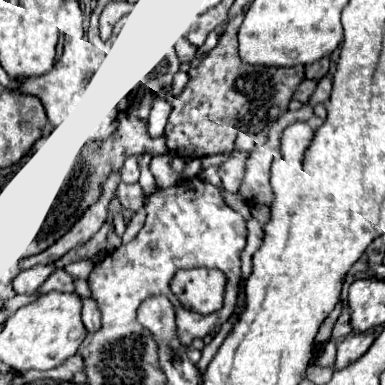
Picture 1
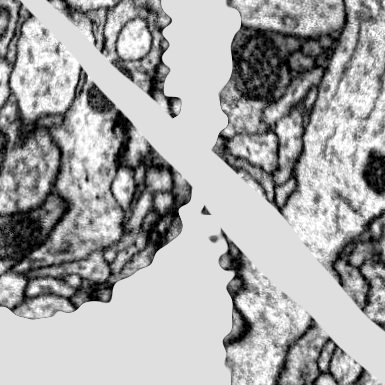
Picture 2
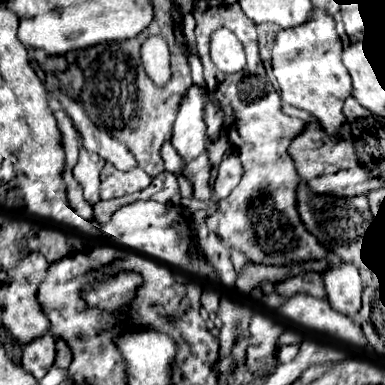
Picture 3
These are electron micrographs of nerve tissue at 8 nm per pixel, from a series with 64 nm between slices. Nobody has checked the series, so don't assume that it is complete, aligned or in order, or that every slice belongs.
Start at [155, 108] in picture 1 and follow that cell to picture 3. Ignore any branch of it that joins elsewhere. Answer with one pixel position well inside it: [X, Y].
[195, 65]

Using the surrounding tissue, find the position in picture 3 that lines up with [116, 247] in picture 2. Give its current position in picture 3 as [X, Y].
[229, 241]

